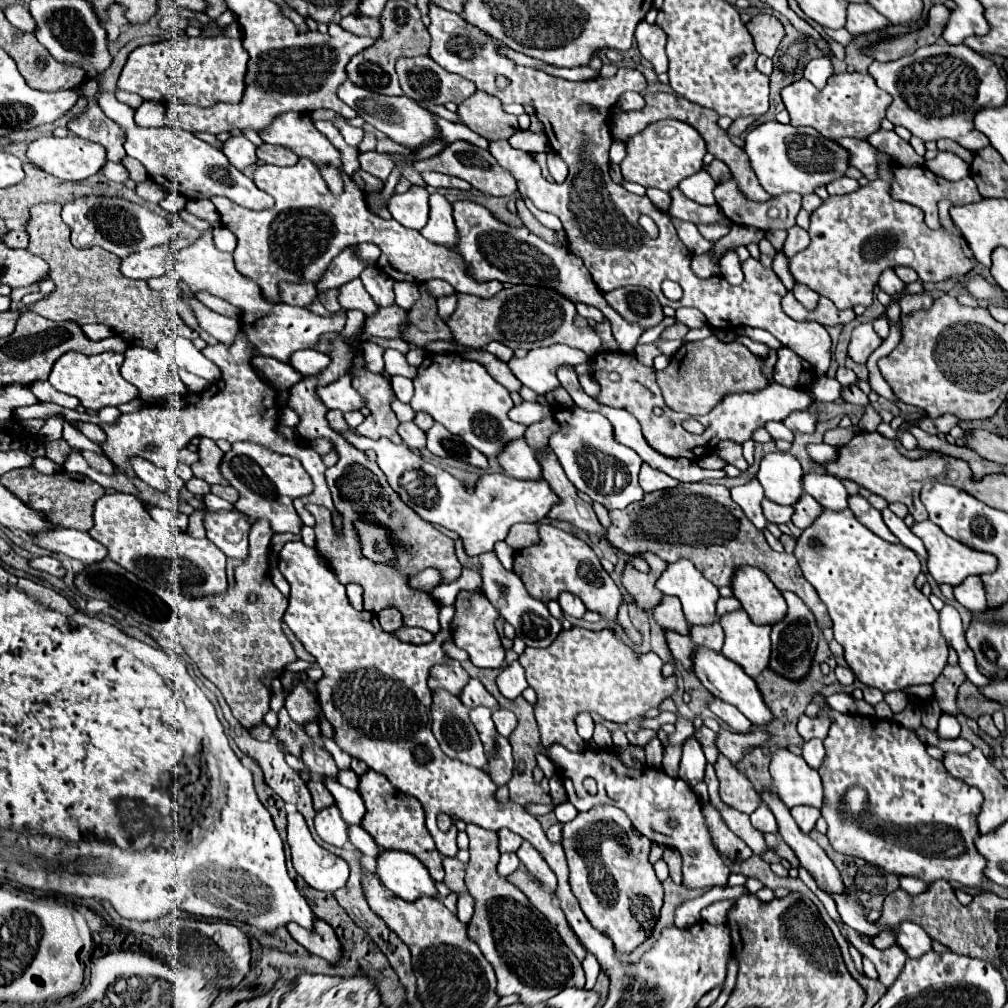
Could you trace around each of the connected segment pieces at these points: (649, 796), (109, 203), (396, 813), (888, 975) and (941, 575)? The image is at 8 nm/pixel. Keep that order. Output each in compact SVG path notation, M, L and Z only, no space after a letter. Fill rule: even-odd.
M554 743L548 747L548 755L554 763L558 763L566 773L562 773L564 779L564 789L568 793L568 801L578 809L578 811L588 811L594 805L614 805L620 807L630 821L634 823L636 831L646 835L652 843L660 843L666 847L674 847L680 851L684 863L682 863L682 873L684 881L682 885L686 887L724 887L728 883L730 869L722 863L716 847L712 845L710 829L706 825L706 817L702 813L702 805L694 791L690 789L688 793L688 783L682 779L672 779L666 775L662 769L628 769L616 759L614 751L568 751L562 745ZM586 777L594 777L598 783L598 793L588 795L588 791L582 787L582 781ZM654 815L674 815L676 827L664 825L662 829L656 829L654 825Z
M112 197L76 199L62 207L62 221L70 227L70 241L74 247L102 247L118 257L130 255L140 249L164 245L174 237L174 229L156 213L134 203Z
M372 769L360 777L358 793L362 795L366 809L368 809L362 819L362 827L374 837L374 841L384 849L406 851L406 853L416 855L428 867L434 881L444 881L442 859L440 859L440 853L436 851L434 839L428 835L428 829L424 825L424 811L422 811L420 801L416 797L408 797L408 795L396 791L384 779L384 775L380 775Z
M840 925L840 931L864 957L868 957L874 963L874 967L878 971L878 979L886 987L890 987L896 981L896 977L900 975L900 971L902 971L902 967L904 967L904 963L908 959L906 951L902 951L902 947L898 947L896 943L892 947L880 951L880 949L868 945L868 943L862 943L860 937L852 937L852 929L848 929L846 925Z
M922 521L922 523L914 523L912 527L912 533L918 535L926 549L928 549L928 573L934 577L936 583L948 583L948 585L958 585L962 583L966 577L970 575L986 575L986 573L992 573L998 569L998 561L994 555L990 553L984 553L984 551L978 551L978 549L972 549L964 543L958 543L954 541L952 537L948 537L936 523L932 521Z

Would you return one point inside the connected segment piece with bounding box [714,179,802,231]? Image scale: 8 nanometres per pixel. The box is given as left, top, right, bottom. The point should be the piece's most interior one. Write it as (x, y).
(780, 213)

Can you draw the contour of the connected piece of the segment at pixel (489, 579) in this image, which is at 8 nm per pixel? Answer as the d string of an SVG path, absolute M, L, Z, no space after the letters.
M488 551L484 555L478 555L478 561L480 561L480 575L482 575L482 581L484 581L484 595L490 599L490 603L500 611L500 615L514 625L516 629L516 635L528 645L528 647L548 647L556 635L560 633L562 625L560 621L556 621L550 613L548 613L548 607L544 603L540 603L538 599L534 599L522 579L514 573L514 571L508 571L502 567L502 563L498 561L496 553L494 551Z

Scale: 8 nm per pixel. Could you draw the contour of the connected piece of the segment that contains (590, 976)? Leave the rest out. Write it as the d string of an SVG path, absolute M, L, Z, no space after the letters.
M586 953L584 961L582 961L582 967L584 967L584 973L586 973L586 989L592 989L594 983L596 983L596 977L598 977L598 971L600 971L600 963L594 955Z

